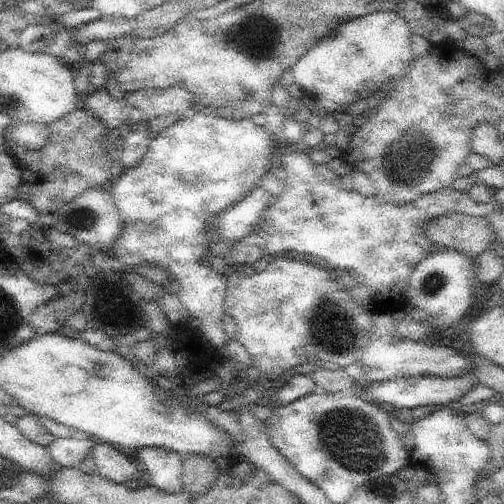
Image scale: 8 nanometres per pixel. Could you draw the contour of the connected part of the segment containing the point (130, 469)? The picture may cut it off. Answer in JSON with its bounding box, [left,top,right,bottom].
[91,441,141,484]

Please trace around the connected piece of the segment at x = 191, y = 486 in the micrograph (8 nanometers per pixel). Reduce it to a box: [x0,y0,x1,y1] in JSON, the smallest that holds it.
[183,455,219,496]

